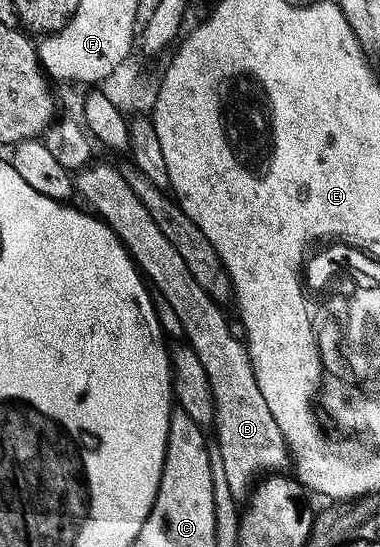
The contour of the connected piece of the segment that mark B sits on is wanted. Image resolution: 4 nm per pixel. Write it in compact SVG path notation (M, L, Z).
M97 162L84 166L74 175L78 197L83 197L88 202L86 205L123 241L124 248L131 254L131 259L153 287L154 293L164 297L181 320L186 345L197 352L197 360L201 360L205 376L209 378L209 388L213 392L213 428L216 429L215 438L219 441L216 443L221 452L221 464L225 464L229 492L233 492L237 500L246 499L260 476L286 471L283 470L286 466L288 469L289 451L287 441L277 428L277 420L273 420L269 407L261 397L261 388L257 388L257 376L251 367L244 339L237 334L235 338L234 332L227 327L224 307L214 302L205 288L201 288L201 284L193 280L189 267L185 265L185 260L181 260L177 248L173 248L169 239L157 229L145 204L141 204L141 200L133 196L133 188L129 188L122 171Z

